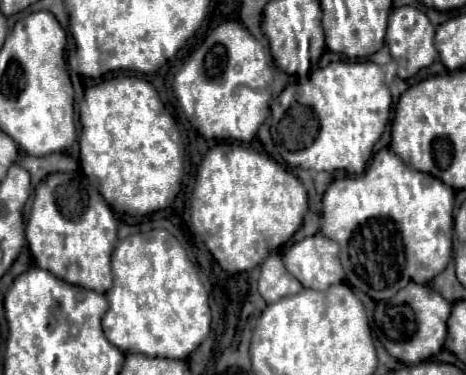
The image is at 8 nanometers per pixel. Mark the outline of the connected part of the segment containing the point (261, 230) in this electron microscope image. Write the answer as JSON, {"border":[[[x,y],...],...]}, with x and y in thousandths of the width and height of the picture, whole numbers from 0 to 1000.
{"border":[[[472,371],[472,387],[455,392],[425,451],[406,563],[393,576],[408,616],[429,632],[464,699],[489,728],[536,723],[558,707],[571,680],[601,653],[609,653],[650,595],[652,568],[661,563],[661,520],[648,483],[614,443],[592,432],[564,405],[552,405],[511,381],[506,371]]]}

